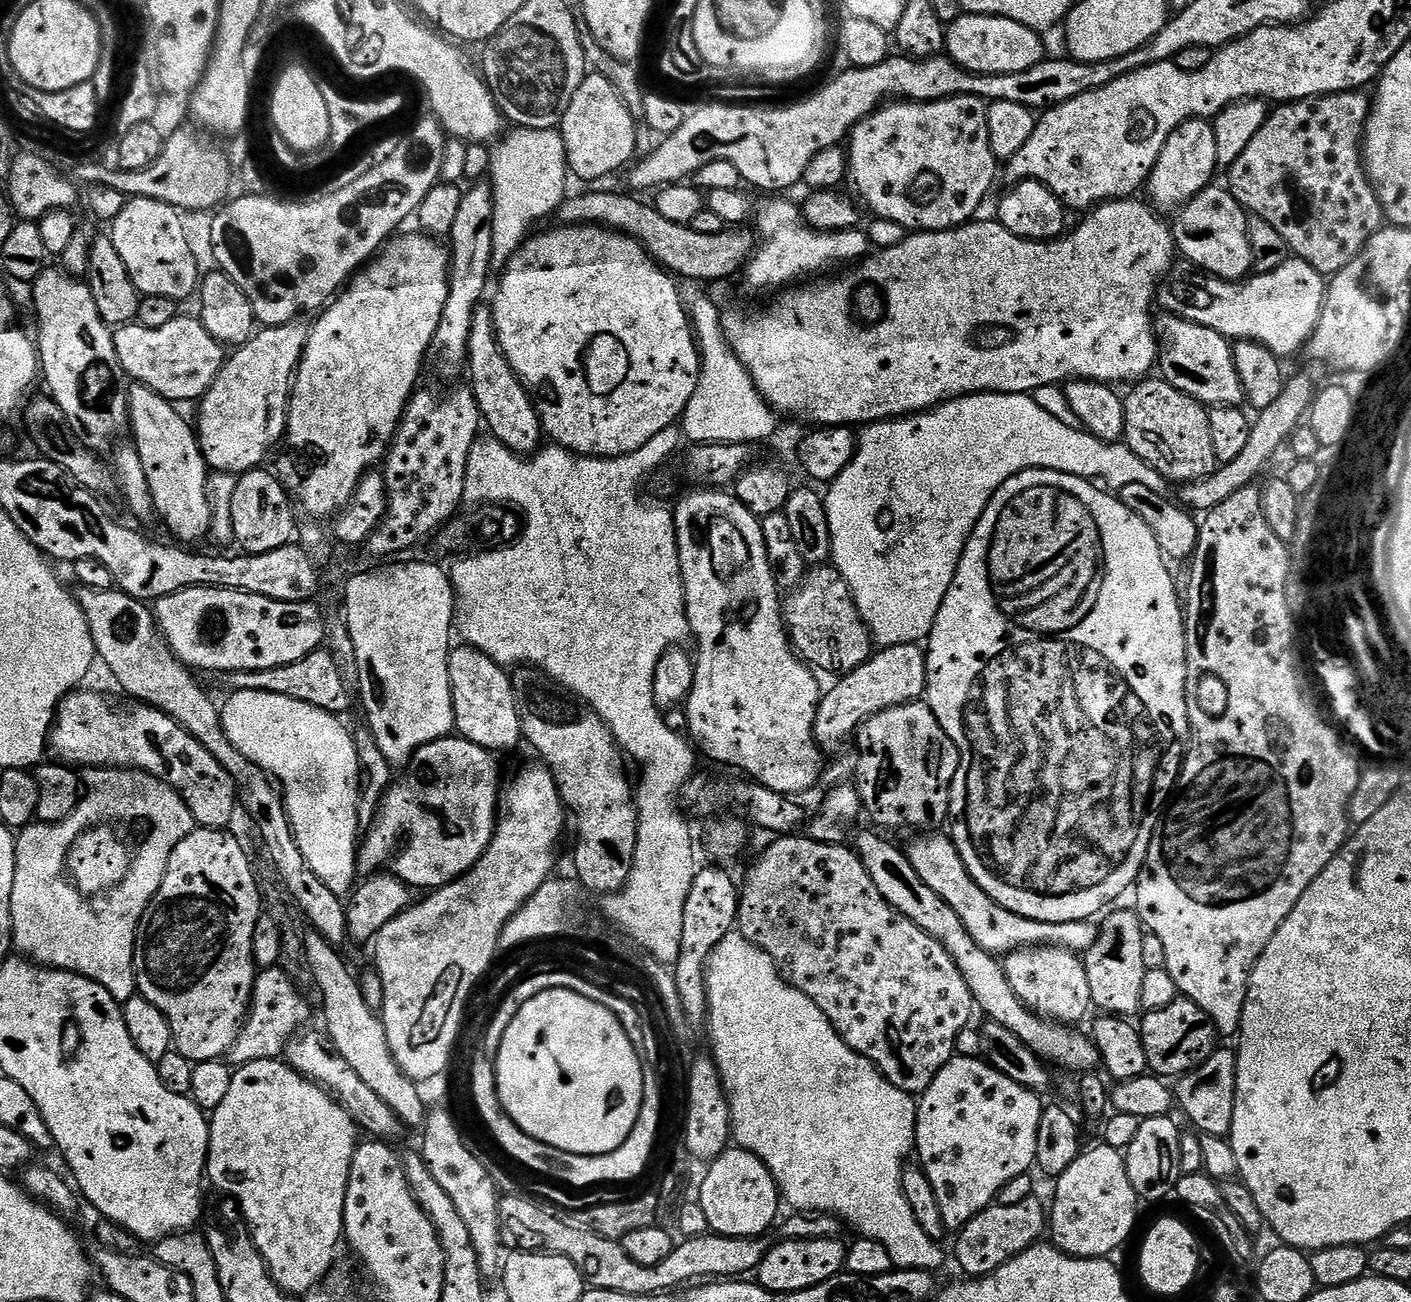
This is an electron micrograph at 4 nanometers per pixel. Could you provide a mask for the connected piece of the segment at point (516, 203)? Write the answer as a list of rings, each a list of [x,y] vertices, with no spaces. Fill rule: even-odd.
[[[513,127],[511,131],[493,147],[497,148],[492,152],[492,177],[490,177],[494,198],[492,266],[496,270],[507,267],[517,250],[529,239],[533,231],[531,228],[539,220],[546,219],[551,212],[553,215],[564,203],[566,193],[569,191],[567,188],[570,173],[566,146],[559,131],[555,128],[517,127]]]

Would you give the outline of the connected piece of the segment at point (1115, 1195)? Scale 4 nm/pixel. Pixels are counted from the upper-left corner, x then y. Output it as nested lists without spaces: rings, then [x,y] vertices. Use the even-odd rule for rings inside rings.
[[[1097,1143],[1097,1148],[1081,1151],[1080,1157],[1060,1176],[1055,1177],[1056,1197],[1050,1200],[1050,1240],[1069,1256],[1085,1258],[1108,1258],[1115,1248],[1120,1248],[1128,1240],[1132,1227],[1136,1224],[1136,1204],[1138,1197],[1127,1174],[1125,1153],[1109,1144]]]

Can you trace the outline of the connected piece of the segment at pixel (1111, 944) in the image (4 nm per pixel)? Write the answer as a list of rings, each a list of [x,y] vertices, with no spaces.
[[[1135,911],[1111,912],[1099,921],[1100,937],[1096,939],[1096,945],[1083,953],[1082,959],[1086,978],[1090,978],[1093,1005],[1109,1016],[1132,1018],[1135,1012],[1141,1011],[1142,978],[1146,971],[1142,962],[1142,938],[1146,929]]]

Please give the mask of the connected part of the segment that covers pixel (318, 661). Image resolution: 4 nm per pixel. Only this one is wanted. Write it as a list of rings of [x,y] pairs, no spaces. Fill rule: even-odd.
[[[328,650],[311,652],[306,658],[294,662],[290,666],[278,666],[270,670],[254,670],[253,672],[233,672],[227,677],[228,684],[242,694],[246,690],[262,690],[270,694],[282,694],[286,698],[294,698],[298,702],[306,702],[310,706],[318,706],[333,714],[344,714],[351,706],[352,700],[344,689],[345,673],[340,671],[336,657]]]

